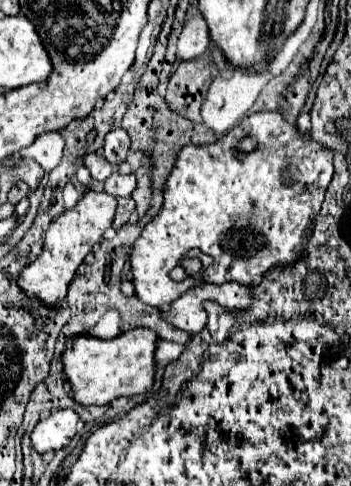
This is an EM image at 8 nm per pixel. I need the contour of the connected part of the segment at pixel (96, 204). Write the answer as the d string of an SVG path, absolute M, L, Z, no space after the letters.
M86 191L84 197L68 211L64 211L58 219L54 219L44 237L44 249L40 257L22 269L18 285L28 297L36 297L46 305L58 305L66 297L68 283L74 279L78 267L84 263L84 257L92 251L92 247L102 239L104 231L112 227L116 211L116 199L112 195Z

